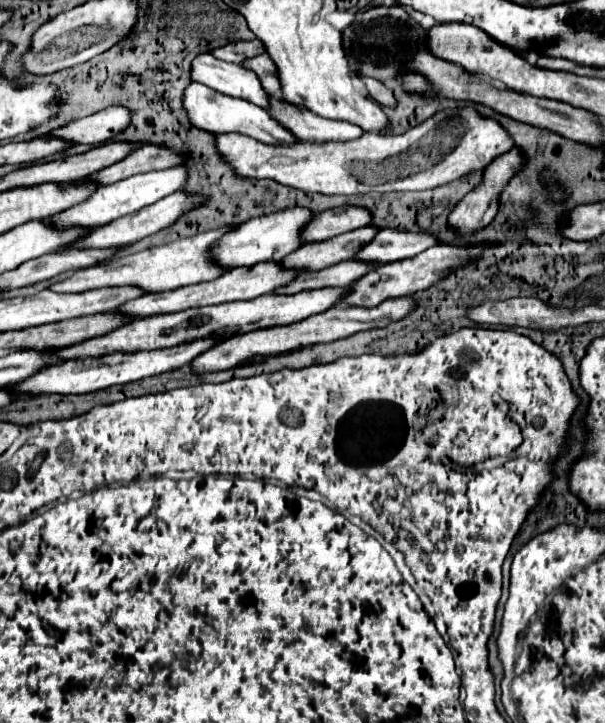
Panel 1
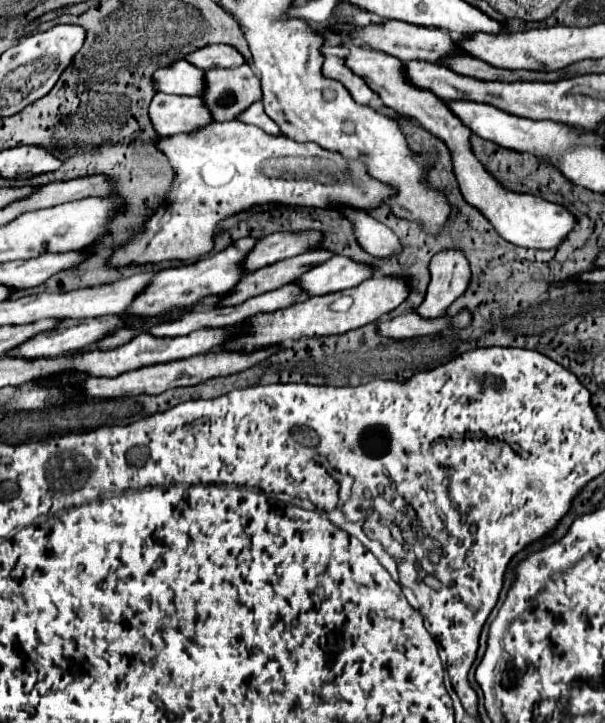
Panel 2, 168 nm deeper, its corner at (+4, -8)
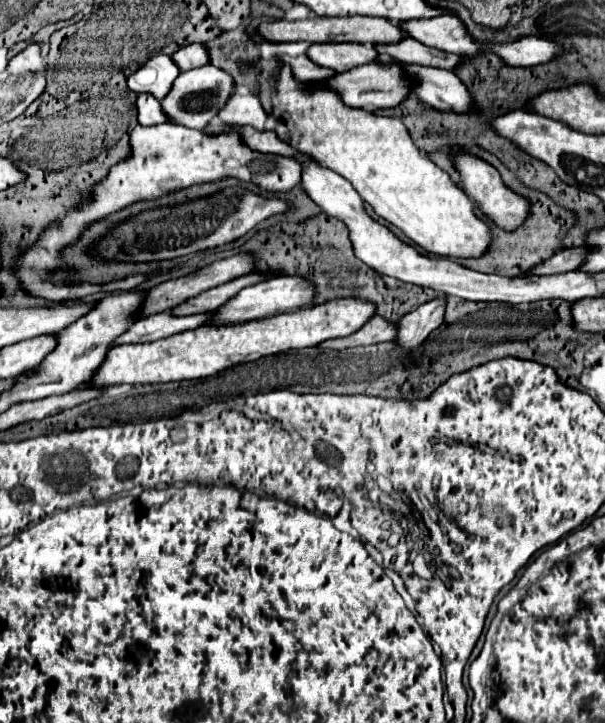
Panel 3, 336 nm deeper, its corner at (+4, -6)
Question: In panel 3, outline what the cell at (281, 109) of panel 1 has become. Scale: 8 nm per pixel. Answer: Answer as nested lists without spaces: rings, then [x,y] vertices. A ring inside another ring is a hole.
[[[237,90],[227,98],[225,106],[219,110],[219,118],[225,124],[241,124],[263,130],[267,114],[255,94],[239,94]]]

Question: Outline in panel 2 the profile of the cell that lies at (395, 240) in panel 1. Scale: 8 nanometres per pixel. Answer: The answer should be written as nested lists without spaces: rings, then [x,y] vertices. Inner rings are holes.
[[[335,256],[321,266],[311,268],[303,278],[299,278],[299,286],[307,288],[309,296],[319,296],[327,292],[339,292],[353,286],[359,286],[367,278],[377,274],[375,266],[367,266],[347,256]]]

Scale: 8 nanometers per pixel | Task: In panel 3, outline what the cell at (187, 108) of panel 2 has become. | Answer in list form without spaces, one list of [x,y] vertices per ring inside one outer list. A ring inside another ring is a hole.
[[[137,94],[137,114],[139,114],[139,124],[141,126],[155,126],[167,122],[167,116],[163,116],[163,110],[159,108],[159,100],[147,94]]]

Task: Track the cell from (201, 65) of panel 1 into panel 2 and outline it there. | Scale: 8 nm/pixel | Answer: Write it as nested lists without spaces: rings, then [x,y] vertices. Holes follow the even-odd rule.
[[[179,60],[163,70],[157,70],[153,74],[153,80],[157,84],[157,90],[167,92],[167,94],[191,92],[189,96],[197,96],[197,94],[201,96],[207,90],[205,70],[193,66],[187,60]]]

